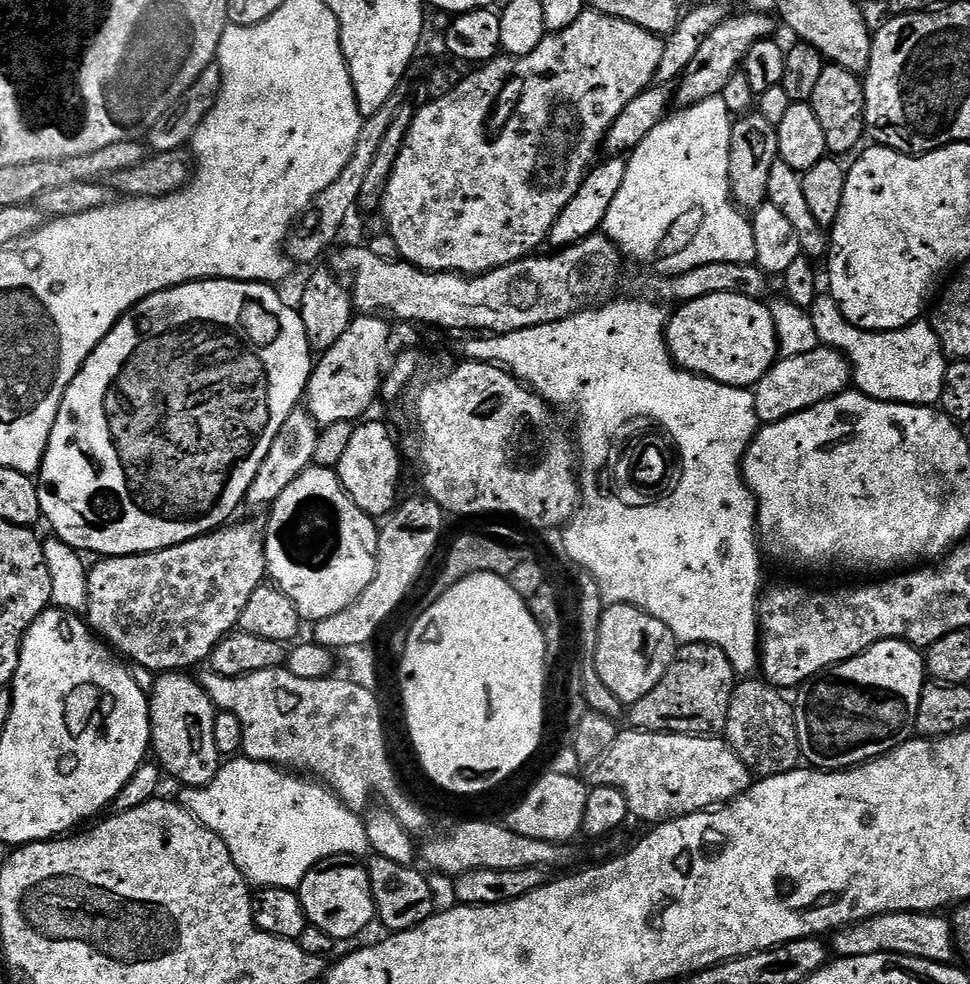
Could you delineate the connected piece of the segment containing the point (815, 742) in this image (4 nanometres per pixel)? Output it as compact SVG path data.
M883 640L874 646L870 646L862 654L850 658L841 664L835 664L833 668L819 672L813 676L807 684L799 689L795 697L794 707L796 710L796 725L798 726L798 738L800 739L800 755L805 761L808 760L813 769L825 772L843 772L845 770L859 769L860 765L875 762L880 756L885 756L887 752L892 752L899 744L905 744L907 740L913 739L916 732L916 719L918 718L918 702L922 698L926 687L926 660L921 649L915 648L912 644L907 644L904 640Z

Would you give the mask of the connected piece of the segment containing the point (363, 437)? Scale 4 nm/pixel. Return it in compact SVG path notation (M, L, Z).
M371 420L356 424L342 462L338 462L334 471L342 482L344 493L352 499L354 506L358 506L358 510L373 518L387 518L396 511L401 499L400 448L386 425Z

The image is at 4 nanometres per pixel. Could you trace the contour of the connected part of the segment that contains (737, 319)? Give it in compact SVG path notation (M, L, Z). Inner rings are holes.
M706 294L706 298L681 304L671 313L666 324L668 353L673 361L685 372L706 376L718 384L729 384L731 388L751 389L771 370L778 360L776 339L778 333L772 317L772 309L767 303L751 300L742 294Z

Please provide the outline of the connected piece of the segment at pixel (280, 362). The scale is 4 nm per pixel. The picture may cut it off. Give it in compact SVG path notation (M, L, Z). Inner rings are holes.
M194 280L147 296L112 327L106 338L102 338L62 398L38 473L40 514L56 531L53 532L55 539L66 542L81 554L97 552L95 555L100 558L139 556L142 552L157 552L205 536L233 519L236 507L245 503L258 466L262 466L266 454L270 454L270 446L278 430L282 430L282 422L286 422L289 414L305 399L314 367L314 349L308 345L300 313L276 291L275 287L246 280Z

